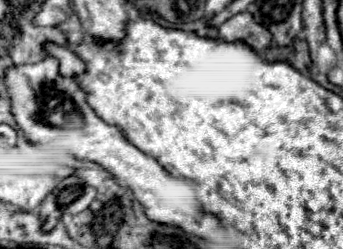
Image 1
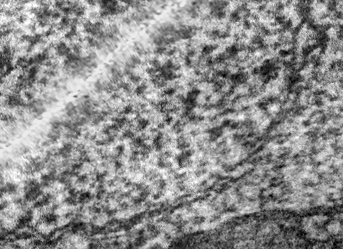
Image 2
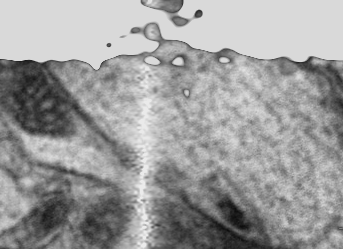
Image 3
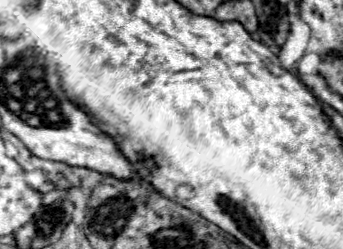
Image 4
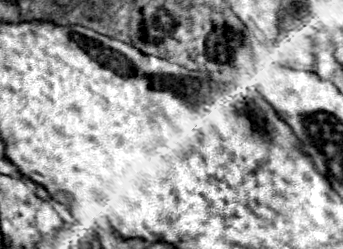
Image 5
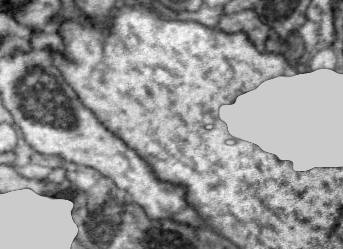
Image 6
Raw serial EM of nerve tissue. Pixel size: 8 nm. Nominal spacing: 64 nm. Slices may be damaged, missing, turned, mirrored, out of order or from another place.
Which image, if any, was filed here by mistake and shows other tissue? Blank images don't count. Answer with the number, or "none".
2

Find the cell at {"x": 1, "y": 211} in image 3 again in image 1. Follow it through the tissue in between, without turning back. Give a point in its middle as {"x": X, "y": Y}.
{"x": 25, "y": 194}

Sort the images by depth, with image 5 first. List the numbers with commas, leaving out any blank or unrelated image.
5, 4, 3, 6, 1

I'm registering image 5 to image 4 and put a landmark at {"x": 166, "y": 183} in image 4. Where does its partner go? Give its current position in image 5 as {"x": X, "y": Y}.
{"x": 177, "y": 78}

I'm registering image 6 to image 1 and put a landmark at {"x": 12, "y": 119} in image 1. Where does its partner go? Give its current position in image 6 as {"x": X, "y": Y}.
{"x": 13, "y": 113}

